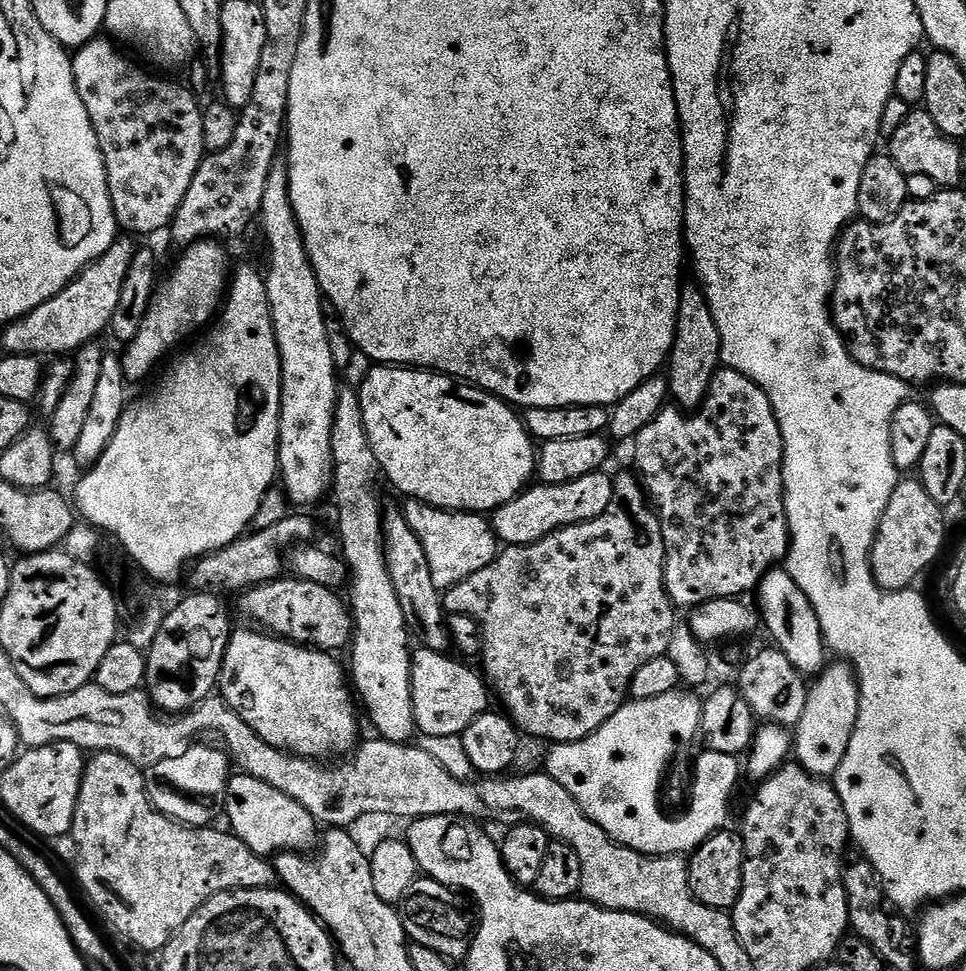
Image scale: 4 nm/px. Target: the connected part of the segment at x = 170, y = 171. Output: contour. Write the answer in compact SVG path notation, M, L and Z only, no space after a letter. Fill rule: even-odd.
M97 38L86 42L81 48L75 49L72 56L72 73L74 74L74 86L78 90L78 98L82 98L82 106L86 106L86 114L90 114L90 122L94 126L94 134L98 138L98 146L102 150L102 158L108 175L108 189L110 190L110 202L116 215L117 225L125 233L133 237L152 236L169 227L172 219L176 217L178 206L182 206L182 198L186 198L186 190L190 190L190 182L194 182L194 174L198 174L198 166L206 155L204 139L202 138L202 104L199 104L197 93L191 87L183 88L172 80L163 80L160 76L151 76L147 67L139 68L130 57L129 53L117 41L111 38Z

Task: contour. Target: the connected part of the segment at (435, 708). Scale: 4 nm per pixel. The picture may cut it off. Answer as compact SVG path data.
M423 646L417 647L412 654L412 697L414 698L414 718L416 719L417 729L426 736L460 736L466 730L466 726L470 726L470 722L474 722L474 718L478 718L482 713L489 711L490 708L490 704L488 704L488 692L490 696L490 688L482 679L481 673L477 671L477 669L476 673L474 669L467 668L464 664L459 664L459 662L464 663L459 659L456 659L457 661L451 660L450 657L451 655L442 652L435 652L434 650L430 650Z

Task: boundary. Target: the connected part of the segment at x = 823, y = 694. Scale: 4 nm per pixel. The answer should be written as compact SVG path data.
M847 662L829 663L819 676L811 681L806 711L794 729L794 760L801 764L811 776L821 778L835 777L838 766L842 766L842 758L846 758L846 750L850 750L850 738L854 738L854 730L858 726L860 710L860 681L856 679L856 671Z

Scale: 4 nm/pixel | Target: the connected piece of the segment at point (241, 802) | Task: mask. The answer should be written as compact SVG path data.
M247 774L233 775L228 782L226 797L226 816L233 836L238 837L254 854L265 858L275 857L281 852L311 853L318 844L318 825L316 819L294 798L274 790L266 782Z

